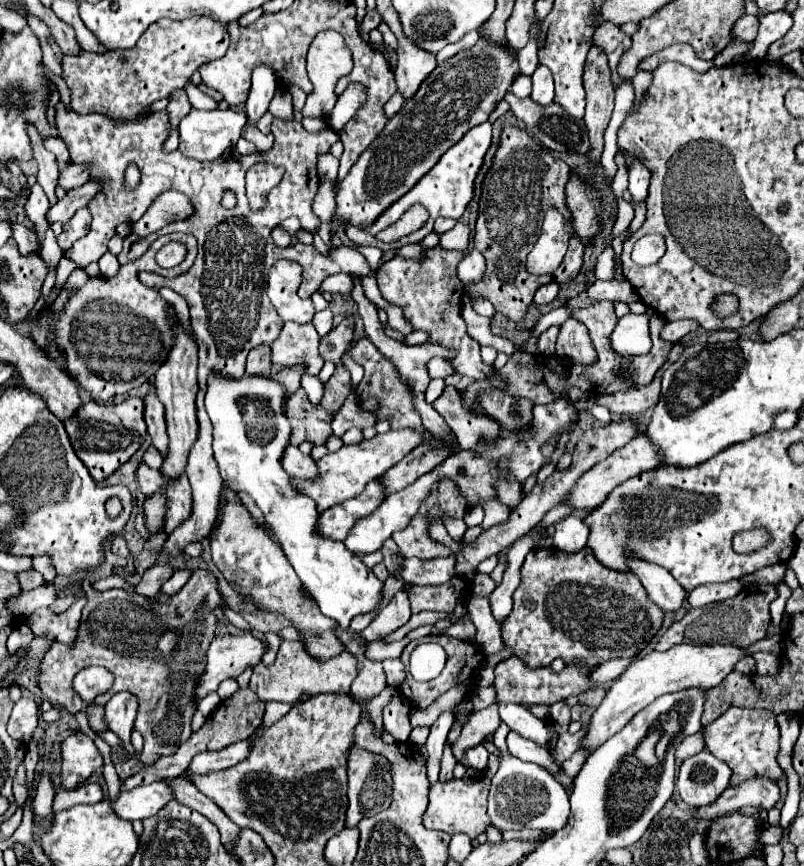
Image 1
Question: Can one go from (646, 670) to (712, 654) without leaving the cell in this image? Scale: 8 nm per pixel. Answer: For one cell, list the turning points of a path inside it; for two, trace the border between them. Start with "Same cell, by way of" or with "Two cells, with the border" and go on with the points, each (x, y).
Same cell, by way of (679, 667)

